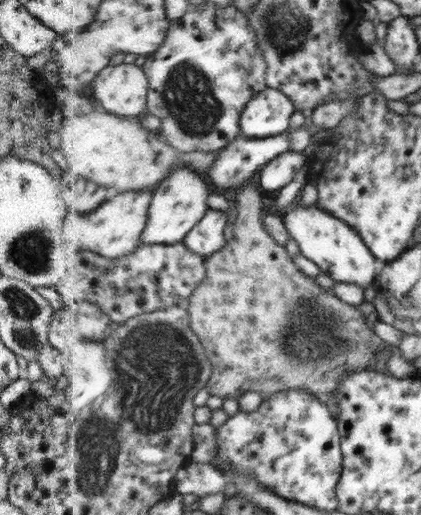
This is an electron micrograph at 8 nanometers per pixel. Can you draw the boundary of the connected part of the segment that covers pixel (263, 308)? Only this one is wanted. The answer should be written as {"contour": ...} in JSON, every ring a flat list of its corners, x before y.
{"contour":[[256,183,238,189,235,203,238,214,233,226,233,241,207,258,207,279,186,304,191,314,191,327,199,334,208,359,213,363,213,374,207,389,210,395,235,400,251,391,262,392,266,399,286,389,307,389,308,393,316,394,327,402,338,419,343,413,339,387,344,376,348,372,376,369,380,361,388,361,390,346,368,327,366,317,358,307,340,301,336,293,318,286,314,277,304,273,285,247,276,242,264,226,264,201]]}

